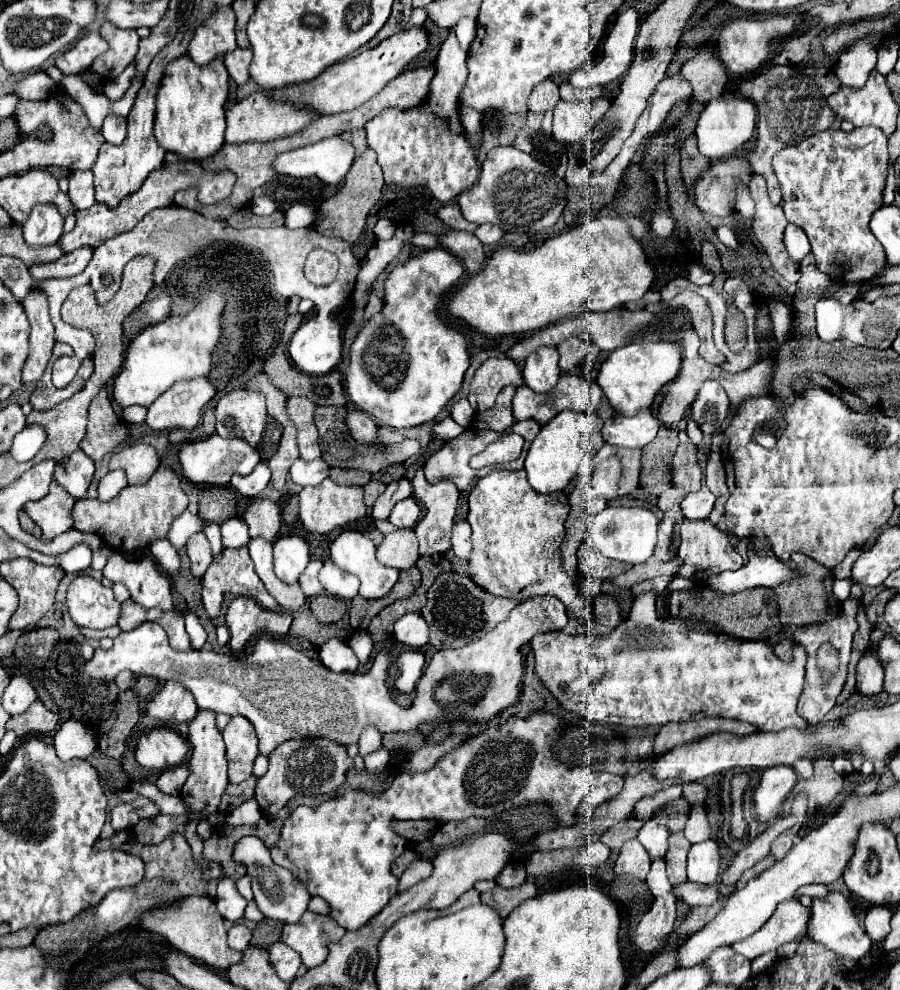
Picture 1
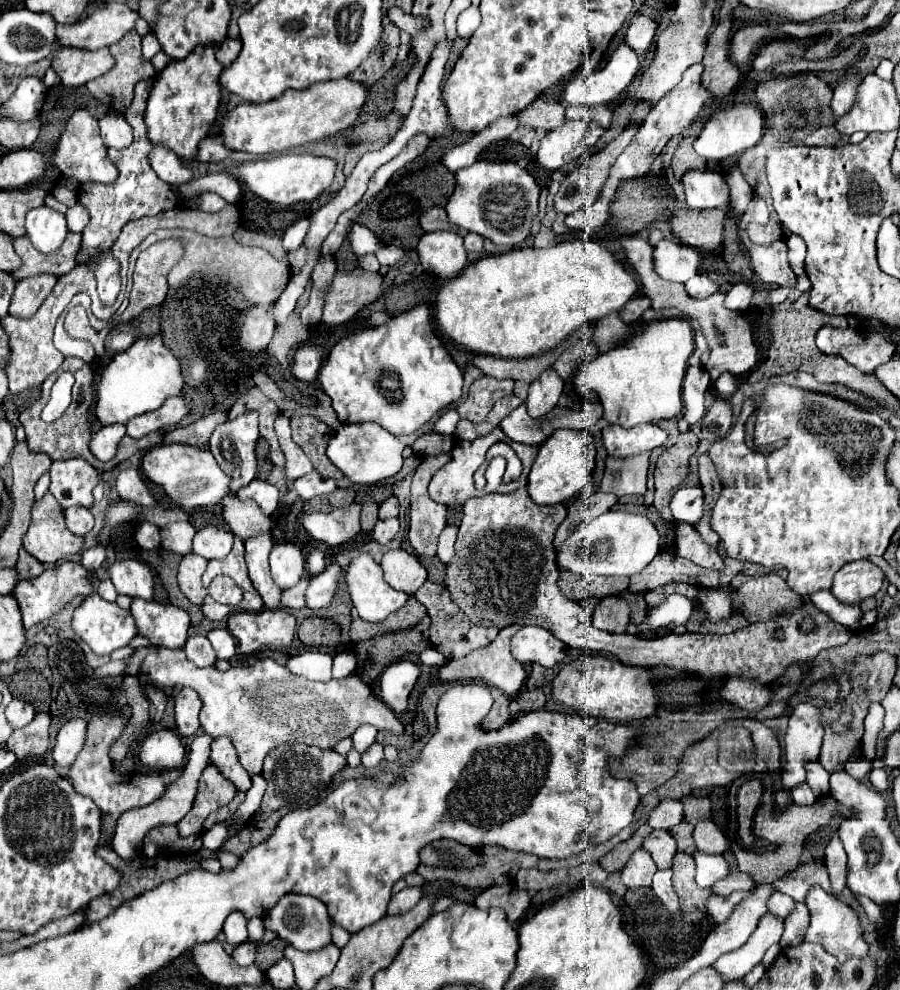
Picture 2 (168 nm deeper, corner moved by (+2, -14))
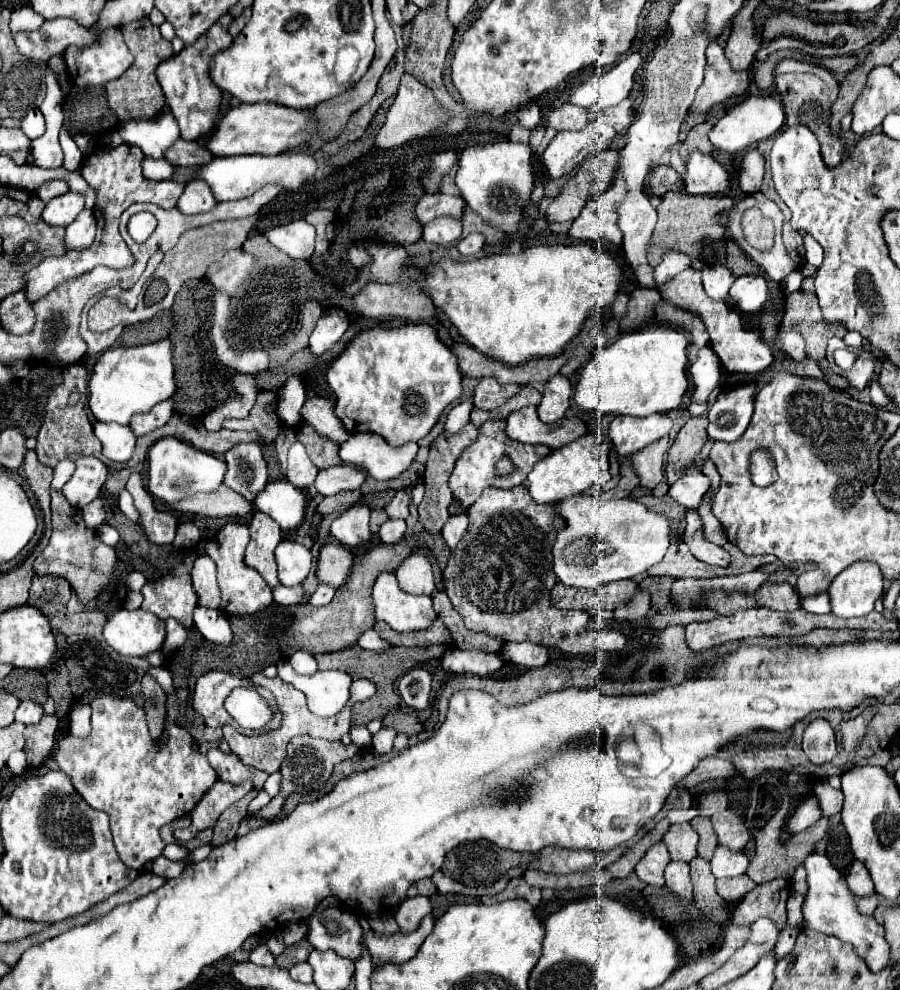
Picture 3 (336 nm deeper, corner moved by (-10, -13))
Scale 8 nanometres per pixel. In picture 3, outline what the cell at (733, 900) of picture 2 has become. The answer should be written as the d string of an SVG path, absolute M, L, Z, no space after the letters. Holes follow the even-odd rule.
M775 879L757 885L735 905L731 921L735 925L747 925L761 917L767 917L775 921L779 929L783 929L787 921L787 911L785 911L787 899L789 899L789 881L785 879Z

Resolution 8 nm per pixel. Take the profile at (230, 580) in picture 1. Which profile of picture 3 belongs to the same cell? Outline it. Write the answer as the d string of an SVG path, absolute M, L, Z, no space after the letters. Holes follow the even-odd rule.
M227 523L209 543L205 553L217 563L217 583L221 589L221 611L231 613L257 613L273 603L273 591L265 579L245 565L245 547L249 543L249 529L245 523Z

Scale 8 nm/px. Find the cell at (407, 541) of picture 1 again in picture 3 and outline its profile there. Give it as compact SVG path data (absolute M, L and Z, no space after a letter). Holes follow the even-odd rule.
M409 555L395 571L399 587L411 595L431 595L435 591L435 577L425 555Z

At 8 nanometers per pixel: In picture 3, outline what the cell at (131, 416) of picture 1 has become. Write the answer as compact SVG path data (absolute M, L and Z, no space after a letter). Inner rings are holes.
M95 423L93 431L97 439L103 445L103 455L109 461L119 461L125 463L131 459L133 449L135 449L135 435L129 425L117 425L117 423Z

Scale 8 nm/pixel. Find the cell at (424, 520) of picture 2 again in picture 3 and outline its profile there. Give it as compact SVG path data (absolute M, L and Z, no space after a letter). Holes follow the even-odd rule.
M467 423L457 435L439 437L439 439L431 445L431 449L429 449L429 459L427 459L427 465L425 465L425 467L427 467L427 469L425 469L425 497L423 497L421 505L417 507L417 511L419 511L419 521L421 521L421 525L423 525L425 531L429 531L429 533L441 533L445 521L449 519L449 511L447 511L447 509L449 509L449 505L451 505L453 495L451 495L451 491L449 491L447 479L449 479L449 475L451 475L451 471L453 471L453 467L455 467L457 457L459 457L459 455L463 453L463 449L467 449L475 439L477 439L477 429L475 429L471 423Z

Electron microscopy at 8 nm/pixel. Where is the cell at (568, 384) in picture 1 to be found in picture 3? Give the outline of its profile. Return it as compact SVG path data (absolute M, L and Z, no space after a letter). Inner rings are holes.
M533 405L523 407L507 417L507 435L519 443L547 445L551 449L557 449L585 433L587 425L579 417L561 419L557 423L547 425L539 421L537 409Z

